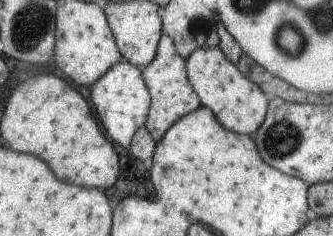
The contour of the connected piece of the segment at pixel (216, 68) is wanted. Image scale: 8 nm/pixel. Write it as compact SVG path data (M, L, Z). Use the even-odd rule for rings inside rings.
M198 48L185 58L188 78L201 106L210 109L221 125L231 132L252 136L265 123L270 98L260 90L220 48Z

